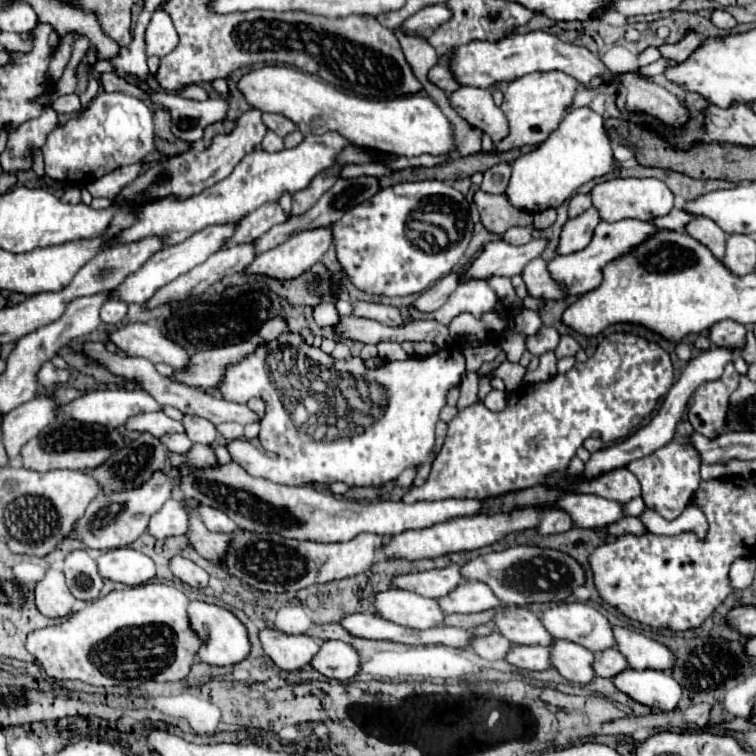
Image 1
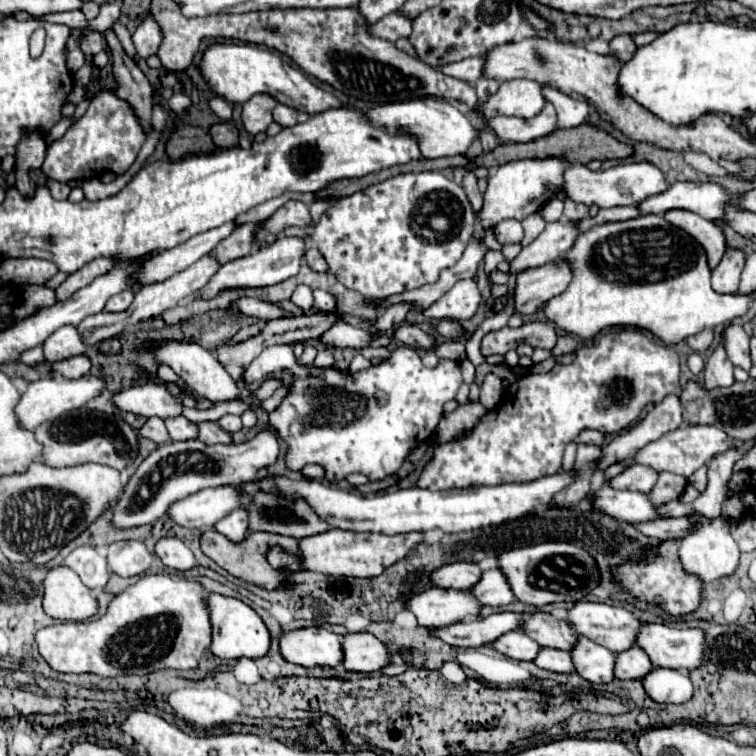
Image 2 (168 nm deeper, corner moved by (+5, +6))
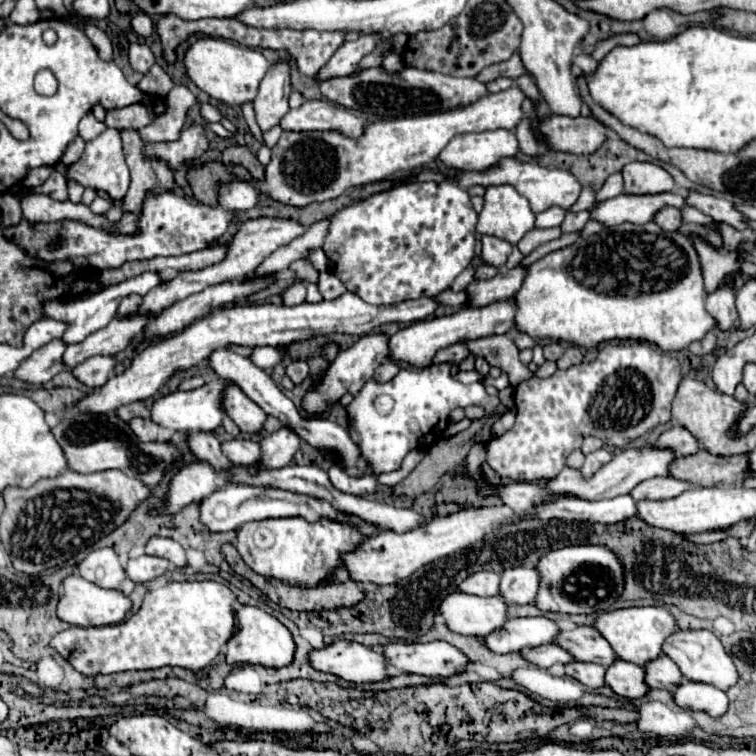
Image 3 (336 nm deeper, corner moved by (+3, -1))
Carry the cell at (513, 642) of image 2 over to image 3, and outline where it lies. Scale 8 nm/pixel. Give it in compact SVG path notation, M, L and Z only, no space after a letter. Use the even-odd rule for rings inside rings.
M545 644L545 646L537 646L537 648L531 648L527 652L521 652L529 662L533 662L535 666L539 668L551 668L555 664L569 664L573 662L575 658L563 650L559 644Z

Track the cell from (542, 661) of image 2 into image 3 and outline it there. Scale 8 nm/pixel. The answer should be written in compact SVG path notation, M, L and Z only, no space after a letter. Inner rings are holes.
M571 662L565 666L565 674L579 680L581 684L589 688L601 688L605 686L605 672L607 668L601 668L597 664L587 664L587 662Z

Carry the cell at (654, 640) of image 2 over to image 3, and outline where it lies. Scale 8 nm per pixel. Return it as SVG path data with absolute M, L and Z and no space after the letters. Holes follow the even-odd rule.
M679 630L665 640L663 652L681 668L687 680L705 682L721 690L729 690L739 680L733 658L725 652L721 640L711 630Z

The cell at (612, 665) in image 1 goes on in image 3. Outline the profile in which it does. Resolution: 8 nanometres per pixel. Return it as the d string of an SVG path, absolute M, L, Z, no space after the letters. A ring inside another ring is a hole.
M659 656L657 660L649 662L645 666L645 680L649 684L649 688L667 688L667 690L675 690L685 678L681 674L681 670L677 668L677 664L669 658L669 656Z

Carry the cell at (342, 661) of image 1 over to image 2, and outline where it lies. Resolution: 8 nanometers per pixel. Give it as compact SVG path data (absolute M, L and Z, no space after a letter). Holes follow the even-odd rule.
M371 633L343 635L343 667L345 671L373 673L389 663L387 647Z

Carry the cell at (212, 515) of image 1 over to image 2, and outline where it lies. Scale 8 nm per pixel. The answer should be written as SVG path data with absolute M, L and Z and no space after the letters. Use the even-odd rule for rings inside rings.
M237 509L235 513L229 513L227 517L223 517L223 521L217 521L215 529L225 537L229 537L231 541L241 541L243 537L249 535L247 513L243 509Z

